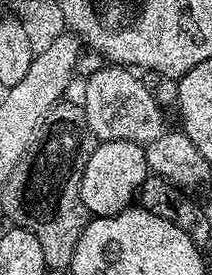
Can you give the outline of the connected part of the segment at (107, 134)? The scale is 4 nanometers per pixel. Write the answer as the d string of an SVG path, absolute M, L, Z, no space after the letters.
M107 64L86 77L81 107L90 133L98 141L125 139L147 144L166 133L165 118L158 108L154 92L144 88L141 78L128 67Z

